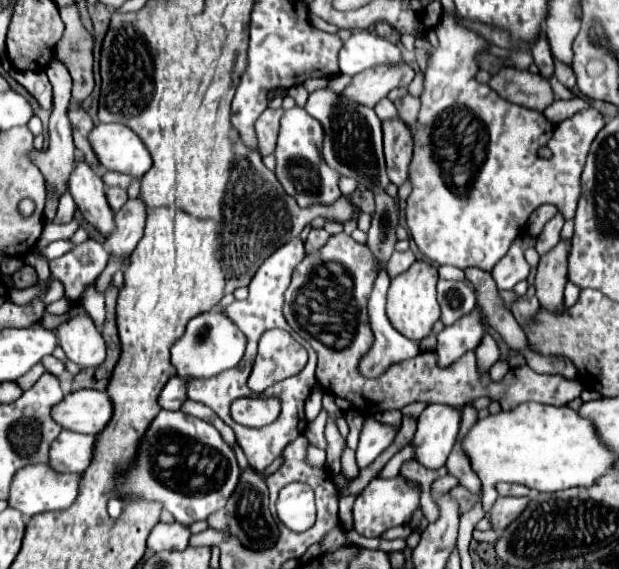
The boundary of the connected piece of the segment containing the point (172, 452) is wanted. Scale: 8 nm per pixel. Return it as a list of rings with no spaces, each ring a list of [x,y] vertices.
[[[161,410],[143,436],[133,468],[117,478],[117,490],[127,496],[161,502],[177,522],[189,526],[225,506],[225,500],[237,486],[239,474],[241,468],[237,466],[235,452],[209,422],[181,410]]]

